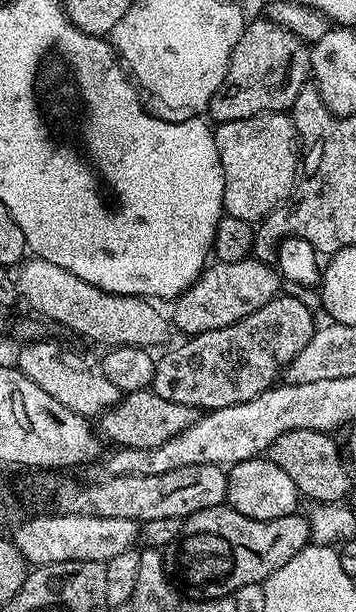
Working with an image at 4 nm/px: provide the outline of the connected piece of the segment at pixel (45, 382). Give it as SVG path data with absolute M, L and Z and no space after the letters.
M34 339L22 349L16 361L17 368L21 369L36 387L48 391L52 399L64 403L68 411L76 411L87 419L97 418L110 410L123 396L123 393L104 376L101 360L97 356L85 353L82 349L73 349L70 345L61 345L58 341Z

